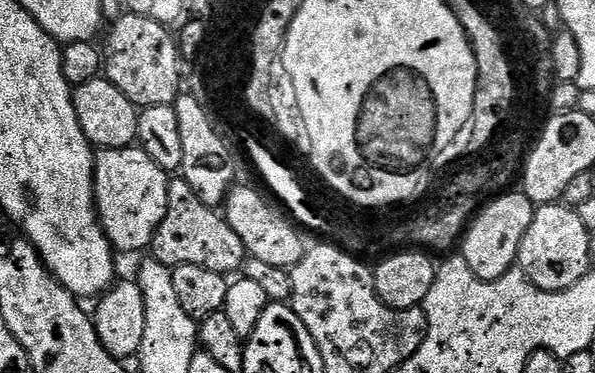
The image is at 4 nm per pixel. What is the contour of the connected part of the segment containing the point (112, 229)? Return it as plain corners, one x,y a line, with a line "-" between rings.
140,147
103,149
97,154
94,162
94,201
98,204
98,220
111,246
119,254
138,253
153,246
156,231
160,223
164,223
164,215
168,211
170,182
171,178
166,172

